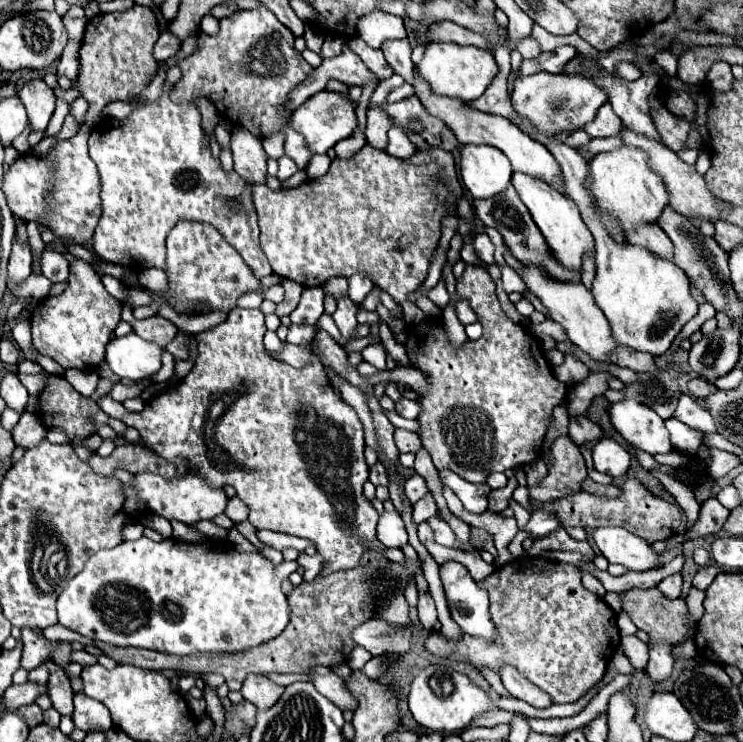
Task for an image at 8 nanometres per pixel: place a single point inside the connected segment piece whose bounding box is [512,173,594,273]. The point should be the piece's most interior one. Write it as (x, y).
(557, 217)

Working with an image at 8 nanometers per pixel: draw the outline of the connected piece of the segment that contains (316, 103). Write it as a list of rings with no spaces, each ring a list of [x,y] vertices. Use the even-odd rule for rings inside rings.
[[[320,91],[320,93],[312,95],[308,101],[304,101],[292,113],[292,127],[306,137],[312,153],[326,153],[338,141],[352,135],[352,131],[356,129],[356,113],[354,113],[352,103],[348,99],[344,99],[340,93]]]

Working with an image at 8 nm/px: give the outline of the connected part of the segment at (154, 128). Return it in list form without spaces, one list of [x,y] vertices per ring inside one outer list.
[[[164,83],[164,91],[160,103],[150,103],[136,109],[126,119],[104,117],[90,133],[88,153],[98,167],[102,179],[102,217],[94,231],[94,251],[100,259],[116,265],[124,265],[128,269],[142,271],[144,267],[164,267],[164,241],[172,225],[176,221],[206,221],[212,223],[224,239],[242,253],[242,259],[250,265],[258,279],[270,275],[272,269],[268,265],[266,255],[258,243],[258,215],[252,203],[250,183],[238,177],[234,171],[226,173],[210,153],[210,145],[200,127],[200,113],[196,107],[174,105],[170,101],[172,83]]]

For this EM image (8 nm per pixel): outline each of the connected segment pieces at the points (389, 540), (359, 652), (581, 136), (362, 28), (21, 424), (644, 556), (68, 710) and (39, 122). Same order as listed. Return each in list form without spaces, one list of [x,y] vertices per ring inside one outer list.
[[[384,511],[380,515],[378,527],[376,527],[376,539],[384,547],[402,547],[408,543],[408,533],[406,533],[404,521],[396,511],[394,513]]]
[[[356,647],[352,653],[350,653],[350,659],[348,659],[348,665],[350,669],[362,669],[366,665],[366,661],[370,661],[372,655],[364,649],[364,647]]]
[[[584,129],[574,131],[574,133],[570,133],[570,135],[564,139],[564,143],[568,143],[570,147],[578,147],[578,145],[584,145],[584,143],[588,143],[588,141],[590,141],[590,137],[588,137],[588,133],[586,133]]]
[[[372,11],[356,27],[356,35],[364,39],[370,47],[380,47],[386,39],[404,39],[406,29],[400,17],[388,15],[384,11]]]
[[[28,411],[21,415],[11,433],[16,446],[24,448],[24,451],[38,447],[46,437],[44,425],[40,425],[38,417]]]
[[[598,527],[594,543],[608,563],[620,563],[628,571],[648,571],[662,565],[660,553],[648,541],[622,527]]]
[[[46,661],[46,669],[50,671],[50,677],[48,677],[48,697],[50,697],[52,705],[54,705],[54,709],[60,715],[72,717],[72,695],[74,693],[72,693],[68,675],[64,673],[62,667],[58,667],[52,661]]]
[[[36,79],[36,81],[26,83],[22,91],[18,93],[18,97],[22,99],[28,111],[32,131],[38,131],[38,129],[44,131],[54,113],[54,103],[56,103],[54,91],[42,79]]]

